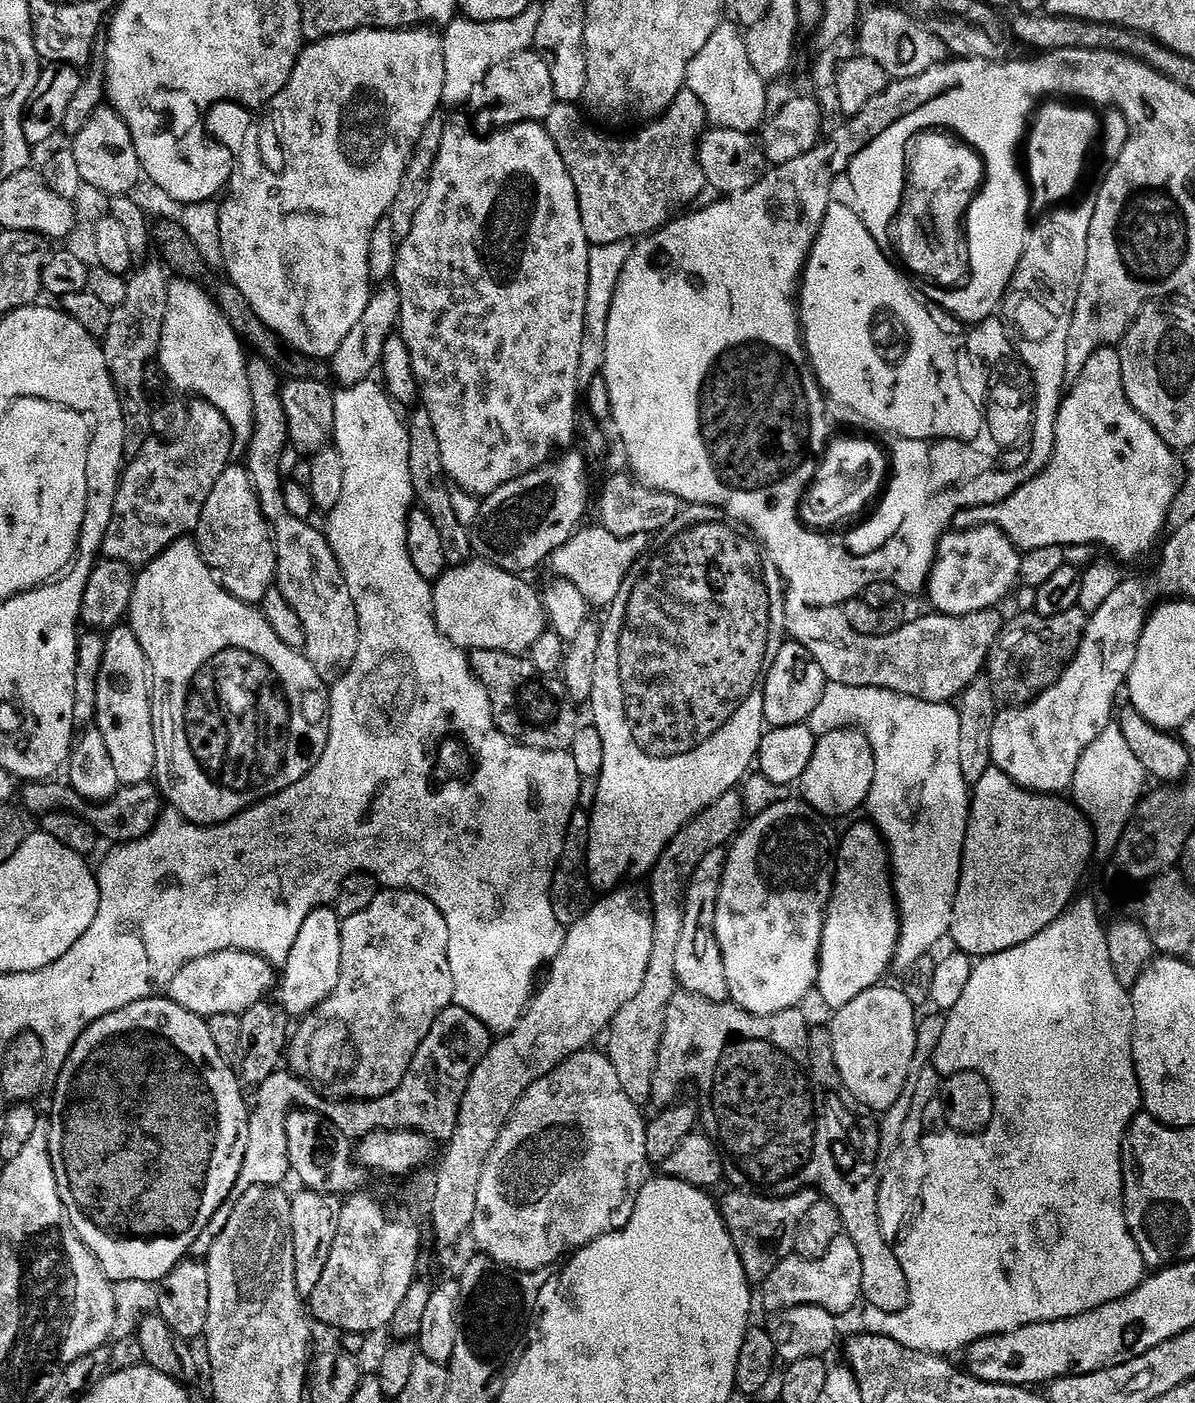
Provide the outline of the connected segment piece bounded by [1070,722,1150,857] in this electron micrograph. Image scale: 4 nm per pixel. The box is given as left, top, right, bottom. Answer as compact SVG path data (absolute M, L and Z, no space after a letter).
M1113 722L1086 746L1082 758L1078 762L1078 770L1074 770L1074 782L1070 789L1071 799L1077 808L1084 813L1092 825L1094 852L1097 857L1115 853L1120 841L1124 839L1126 826L1131 822L1132 815L1145 795L1144 783L1150 777L1144 771L1142 762L1130 751L1126 738L1122 738L1119 723Z

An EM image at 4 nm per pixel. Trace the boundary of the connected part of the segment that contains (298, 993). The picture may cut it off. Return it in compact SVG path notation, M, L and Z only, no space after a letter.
M332 906L316 908L310 914L310 918L306 918L306 922L302 922L302 930L298 930L298 939L294 941L294 947L290 950L290 958L286 958L286 962L282 966L282 975L278 980L278 993L280 992L278 1003L280 1007L292 1018L303 1018L315 1012L320 1005L326 1002L326 998L330 998L330 994L338 986L341 966L342 921L340 915Z

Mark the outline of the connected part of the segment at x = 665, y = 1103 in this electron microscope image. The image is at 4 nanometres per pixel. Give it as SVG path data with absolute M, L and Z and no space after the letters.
M678 990L667 1010L654 1070L652 1104L660 1110L675 1105L680 1087L687 1080L693 1080L700 1091L698 1104L702 1109L703 1131L711 1134L726 1153L726 1176L729 1181L732 1179L731 1187L755 1190L766 1196L793 1196L804 1188L817 1189L823 1199L836 1207L844 1223L843 1235L848 1236L850 1242L858 1246L858 1254L862 1254L862 1296L867 1307L901 1312L906 1310L910 1298L906 1273L902 1271L902 1262L898 1262L895 1247L886 1242L882 1226L878 1226L878 1208L872 1208L872 1204L864 1200L864 1190L847 1184L843 1174L836 1169L832 1140L828 1137L829 1125L822 1112L820 1117L812 1097L814 1084L808 1070L810 1023L802 1013L800 1008L791 1008L778 1014L755 1016L737 1004L715 1004L698 994Z

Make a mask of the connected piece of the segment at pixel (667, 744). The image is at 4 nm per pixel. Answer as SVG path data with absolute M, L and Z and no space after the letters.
M693 504L685 507L679 514L678 518L674 518L674 522L670 522L670 526L666 526L661 532L655 533L654 539L651 541L647 553L640 557L640 561L635 564L628 572L622 584L622 590L618 590L618 598L614 598L614 602L607 609L608 621L603 621L602 631L600 633L600 649L598 650L598 666L594 670L594 694L590 701L590 709L592 708L591 723L598 730L598 734L602 734L602 750L606 750L606 758L602 761L602 770L598 777L600 785L596 788L596 801L590 807L590 815L592 817L592 825L590 826L590 842L588 843L588 881L592 883L593 889L597 893L607 894L616 891L625 883L624 880L631 872L651 873L656 863L660 860L660 855L666 850L666 846L677 834L687 826L695 817L705 812L714 802L718 802L718 798L722 798L722 794L733 791L749 775L748 767L757 763L759 754L760 740L763 739L766 725L764 723L764 680L768 677L769 667L778 658L778 654L782 650L782 646L786 642L786 585L780 572L771 562L766 562L766 553L759 540L753 533L748 531L746 525L741 524L726 515L720 508L711 508L705 504Z

